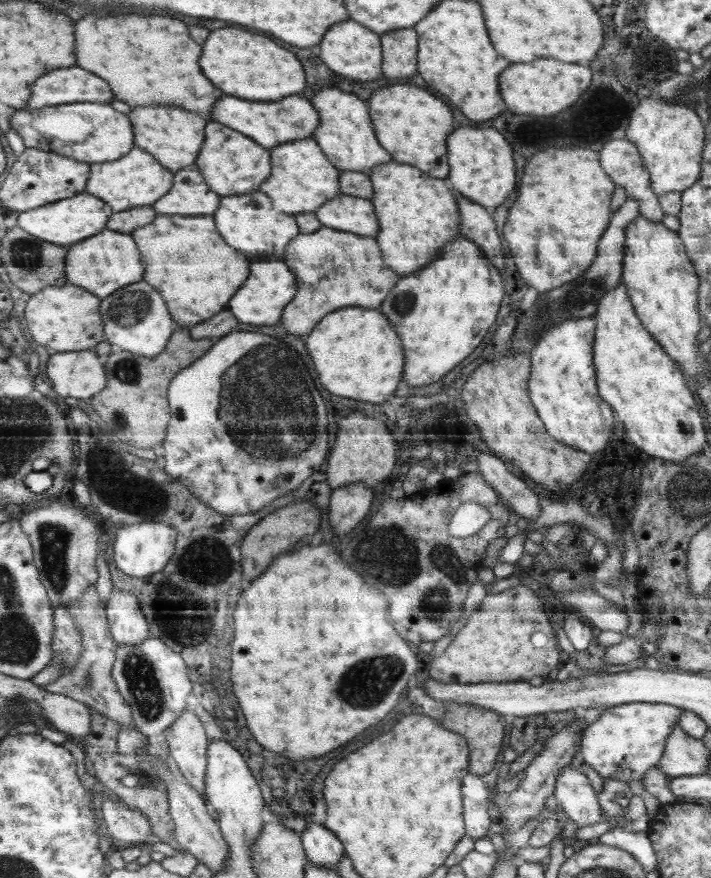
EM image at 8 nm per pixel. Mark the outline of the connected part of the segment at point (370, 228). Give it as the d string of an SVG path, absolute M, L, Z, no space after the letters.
M343 192L325 202L315 210L317 219L324 226L354 234L364 234L376 238L380 222L375 214L374 203L359 196L348 196Z

